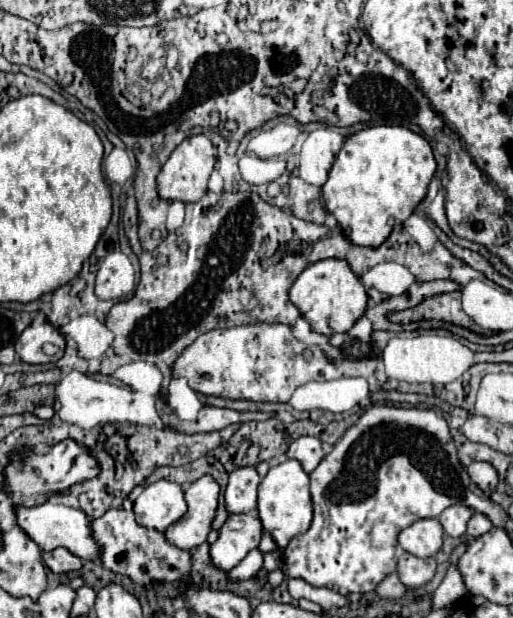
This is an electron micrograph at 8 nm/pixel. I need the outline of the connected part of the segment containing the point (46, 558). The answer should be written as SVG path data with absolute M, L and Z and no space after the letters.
M54 549L48 553L42 553L42 561L54 571L54 573L70 573L70 571L78 571L82 569L82 559L72 555L68 549Z

